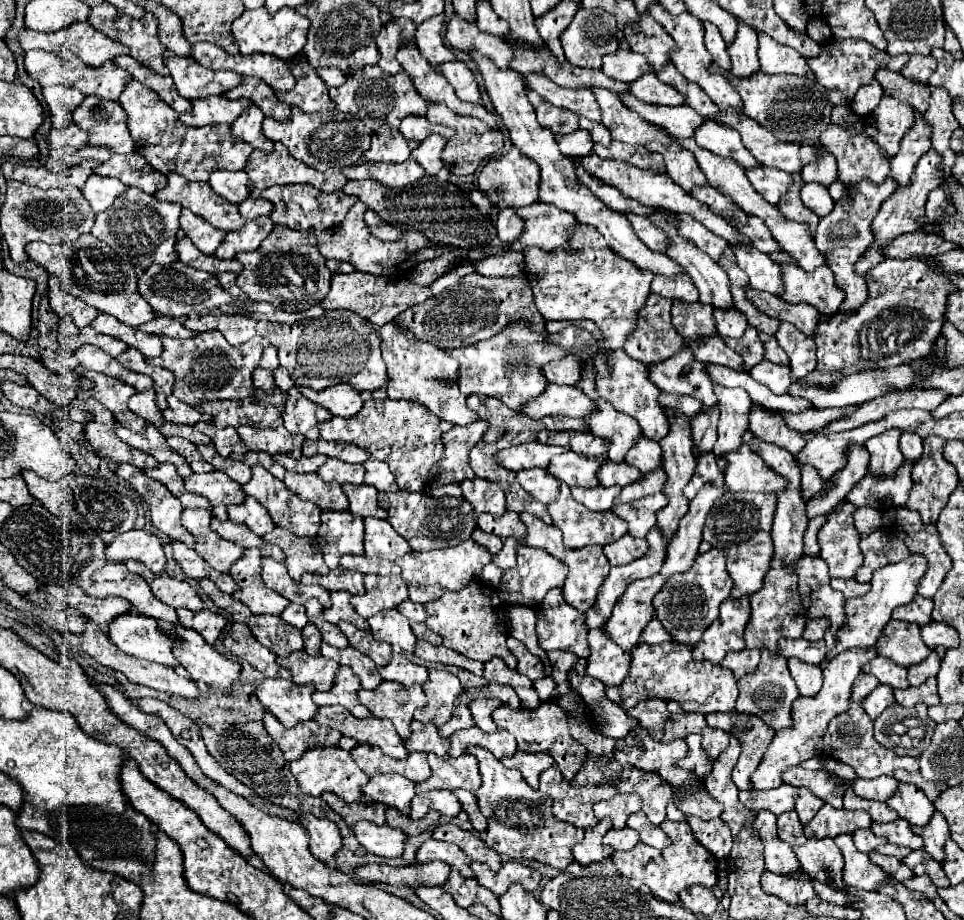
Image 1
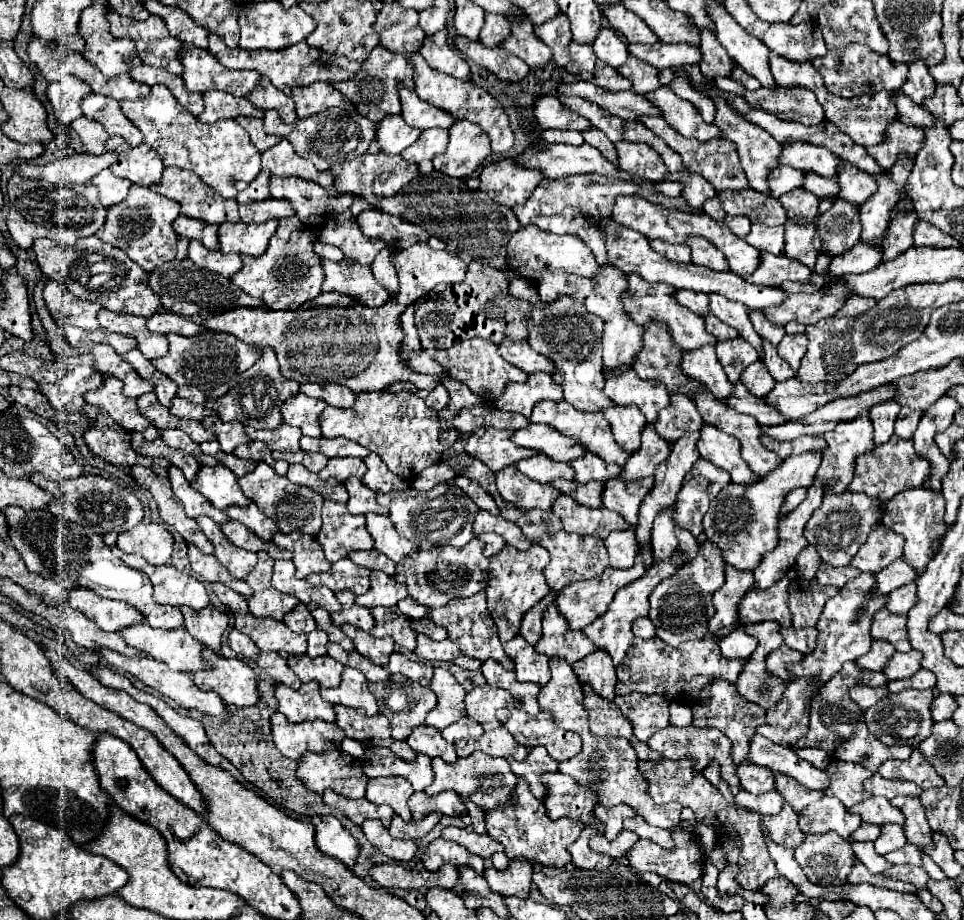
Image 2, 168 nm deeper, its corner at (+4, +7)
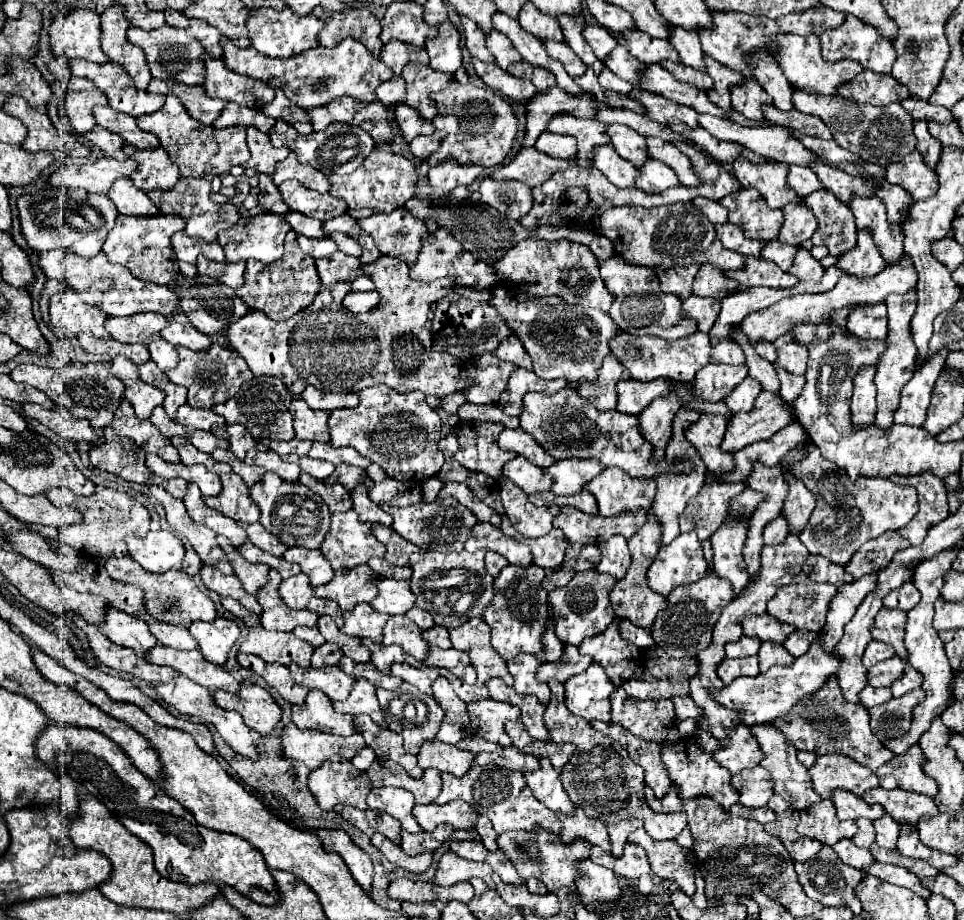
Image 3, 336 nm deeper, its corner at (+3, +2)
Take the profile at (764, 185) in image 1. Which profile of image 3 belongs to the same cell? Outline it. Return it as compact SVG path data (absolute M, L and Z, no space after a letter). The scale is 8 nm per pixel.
M789 166L787 182L801 198L805 198L807 194L823 188L823 184L817 178L817 174L811 168L805 168L805 166Z

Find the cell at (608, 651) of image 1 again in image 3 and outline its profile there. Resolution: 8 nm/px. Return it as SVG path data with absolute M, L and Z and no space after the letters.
M591 664L587 672L565 682L567 710L585 720L611 722L609 696L613 690L615 686L611 686L605 670L599 664Z

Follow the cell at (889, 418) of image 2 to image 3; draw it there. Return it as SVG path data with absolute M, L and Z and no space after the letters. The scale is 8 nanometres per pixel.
M909 290L907 294L891 294L885 298L887 310L889 310L889 336L887 336L887 350L879 356L877 362L877 374L875 374L875 384L877 384L877 426L887 428L893 424L893 412L895 406L899 404L899 394L901 388L909 382L909 378L915 372L915 356L917 356L917 346L913 344L911 336L911 318L917 308L917 292Z

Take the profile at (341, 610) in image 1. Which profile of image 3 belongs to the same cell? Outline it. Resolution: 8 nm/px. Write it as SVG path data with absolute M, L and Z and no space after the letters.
M359 604L351 614L343 614L345 626L341 632L357 638L371 638L375 644L383 642L383 626L389 620L387 614L373 610L369 604Z

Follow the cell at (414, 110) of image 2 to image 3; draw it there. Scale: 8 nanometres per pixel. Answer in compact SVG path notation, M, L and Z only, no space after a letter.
M419 62L407 64L403 70L403 76L407 80L407 96L405 102L419 110L423 118L433 120L435 116L435 104L431 102L429 94L431 92L441 92L447 88L453 80L455 74L445 74L439 70L433 70L431 66L423 66Z

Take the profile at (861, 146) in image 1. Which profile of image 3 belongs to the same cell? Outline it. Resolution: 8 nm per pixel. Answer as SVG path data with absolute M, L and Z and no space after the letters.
M853 198L849 206L855 214L857 228L867 230L887 264L899 264L903 250L903 230L901 224L889 222L885 206L879 198Z

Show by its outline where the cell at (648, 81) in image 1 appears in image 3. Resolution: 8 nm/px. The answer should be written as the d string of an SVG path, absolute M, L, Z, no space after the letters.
M619 44L619 46L603 60L603 64L605 64L613 74L617 74L619 78L631 82L633 86L639 86L639 66L643 66L643 64L635 62L635 58L631 58L631 54L629 54L629 50L627 50L625 46Z

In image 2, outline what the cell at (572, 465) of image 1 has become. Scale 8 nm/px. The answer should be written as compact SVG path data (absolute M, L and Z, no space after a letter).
M538 453L526 461L518 461L516 465L526 477L538 481L538 483L550 483L558 477L572 481L574 479L574 469L566 461L554 461L552 457Z

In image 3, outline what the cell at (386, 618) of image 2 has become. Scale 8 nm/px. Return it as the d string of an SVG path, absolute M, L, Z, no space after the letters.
M391 616L383 628L383 644L399 644L415 660L425 660L429 654L429 644L423 640L421 630L407 616Z

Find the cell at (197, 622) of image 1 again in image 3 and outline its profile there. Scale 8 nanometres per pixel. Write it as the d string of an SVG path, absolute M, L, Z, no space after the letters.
M217 618L215 622L193 622L189 626L189 632L199 642L207 662L213 662L217 666L225 664L231 646L241 636L241 628L227 618Z

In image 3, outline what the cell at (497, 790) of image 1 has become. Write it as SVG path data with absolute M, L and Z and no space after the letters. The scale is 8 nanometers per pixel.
M539 830L539 834L535 838L531 838L531 834L511 834L511 832L501 834L499 848L503 852L507 852L511 862L515 862L515 868L519 870L519 876L523 880L539 878L545 882L549 892L557 892L557 890L563 890L563 888L569 888L575 884L577 864L583 858L589 858L591 844L575 842L575 846L563 846L563 842L551 842L551 834L547 834L545 830Z

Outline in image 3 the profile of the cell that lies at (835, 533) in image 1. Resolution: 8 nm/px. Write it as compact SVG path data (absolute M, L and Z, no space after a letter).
M811 444L811 450L807 450L807 458L795 466L795 474L799 474L799 480L817 500L807 530L803 530L799 538L811 554L825 556L839 566L845 566L855 550L863 546L863 542L877 538L887 530L903 528L917 510L917 494L909 486L891 486L891 482L885 478L865 476L851 482L845 468L823 458L819 450L815 450L815 444Z

